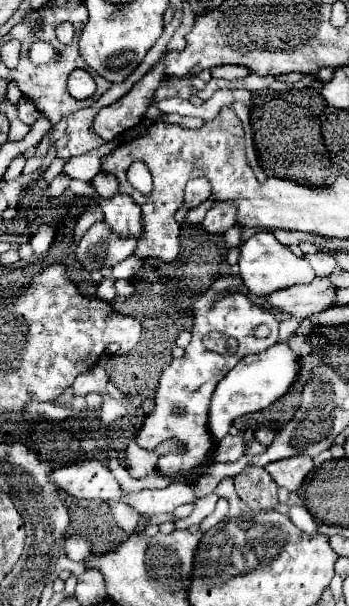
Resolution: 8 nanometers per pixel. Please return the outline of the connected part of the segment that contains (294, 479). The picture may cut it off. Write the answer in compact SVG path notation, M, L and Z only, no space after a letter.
M305 455L291 457L285 461L273 461L265 467L265 471L273 477L273 481L279 487L285 487L287 491L297 491L311 469L313 469L313 459Z

